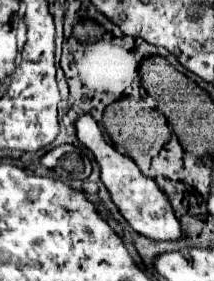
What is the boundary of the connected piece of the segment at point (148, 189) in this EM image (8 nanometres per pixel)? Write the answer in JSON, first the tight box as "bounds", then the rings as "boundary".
{"bounds":[75,115,185,241],"boundary":[[[83,115],[77,119],[75,123],[77,129],[77,137],[79,141],[89,147],[101,167],[101,181],[105,183],[107,191],[111,193],[113,203],[117,205],[117,209],[121,211],[121,215],[127,219],[127,223],[141,235],[155,239],[155,241],[177,241],[185,237],[185,231],[181,229],[179,219],[173,213],[173,207],[167,199],[167,195],[159,189],[159,185],[143,175],[139,171],[139,167],[133,163],[133,159],[129,159],[127,155],[119,153],[113,145],[109,145],[109,141],[103,137],[97,121],[91,115]]]}

